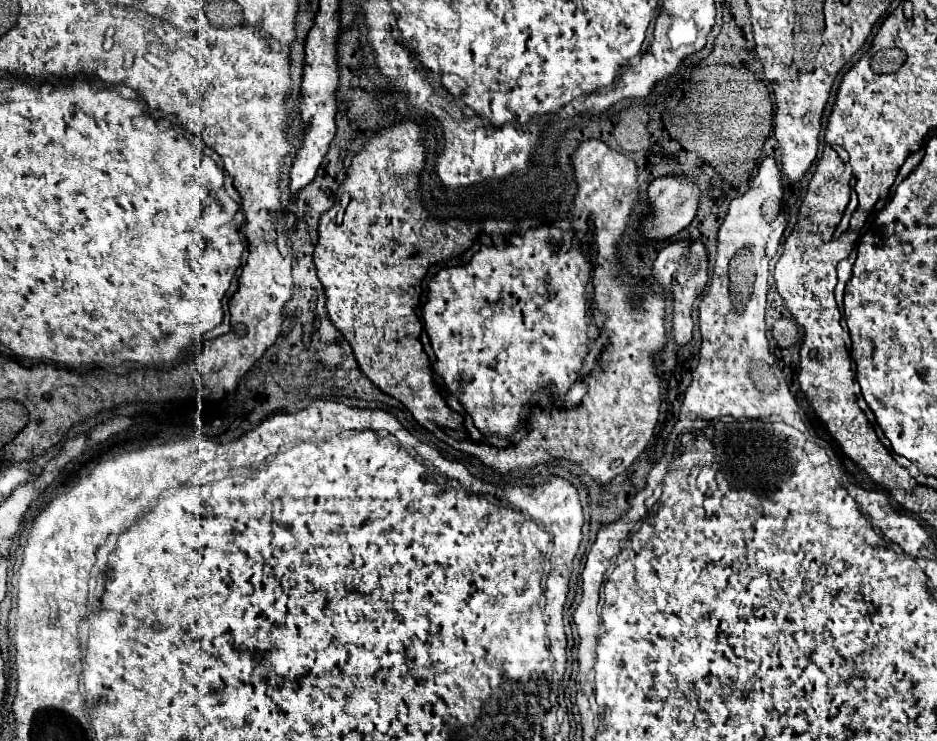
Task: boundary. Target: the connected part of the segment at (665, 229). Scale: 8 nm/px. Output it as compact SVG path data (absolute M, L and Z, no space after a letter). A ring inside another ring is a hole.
M668 175L668 177L660 177L660 179L652 181L648 187L648 199L650 199L652 213L642 221L642 237L650 239L650 241L674 237L678 231L688 227L692 223L692 219L696 217L698 197L700 197L698 187L684 177Z

